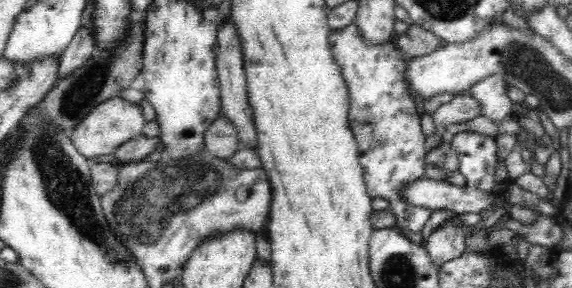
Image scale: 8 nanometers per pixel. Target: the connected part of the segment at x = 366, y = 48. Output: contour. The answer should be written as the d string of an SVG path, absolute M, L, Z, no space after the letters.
M354 23L335 29L330 33L330 46L348 89L349 127L358 145L366 190L372 198L381 197L389 201L390 210L396 219L395 227L419 233L432 210L415 207L402 197L406 183L424 177L427 153L426 136L421 132L421 117L410 95L407 61L393 41L369 44L361 33Z

